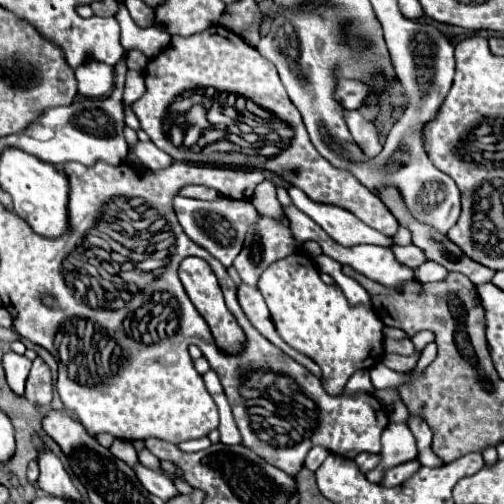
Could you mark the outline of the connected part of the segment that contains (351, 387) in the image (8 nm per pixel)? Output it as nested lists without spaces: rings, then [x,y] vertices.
[[[367,369],[356,371],[349,378],[344,388],[343,395],[351,395],[351,393],[357,393],[357,391],[363,391],[363,393],[373,393],[373,391],[375,391]]]

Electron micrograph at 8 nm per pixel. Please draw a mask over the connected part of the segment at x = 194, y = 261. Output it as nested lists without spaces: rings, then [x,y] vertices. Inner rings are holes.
[[[187,257],[181,261],[181,267],[179,267],[179,279],[191,299],[191,303],[199,309],[201,317],[207,321],[211,333],[213,333],[213,339],[215,339],[215,345],[221,349],[221,353],[225,355],[239,355],[247,337],[243,333],[243,329],[237,325],[235,317],[229,313],[229,309],[225,307],[225,301],[223,301],[223,293],[219,289],[219,283],[217,283],[217,277],[215,273],[211,271],[209,263],[199,259],[199,257]]]

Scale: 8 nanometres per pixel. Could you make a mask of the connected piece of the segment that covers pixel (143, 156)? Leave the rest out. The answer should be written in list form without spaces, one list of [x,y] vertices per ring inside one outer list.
[[[141,129],[137,131],[137,137],[139,137],[139,141],[137,141],[129,151],[139,159],[141,165],[145,165],[145,167],[153,167],[153,169],[159,169],[159,167],[167,167],[167,165],[173,163],[173,159],[171,159],[165,151],[157,149],[151,141],[147,141],[149,137],[147,137]]]

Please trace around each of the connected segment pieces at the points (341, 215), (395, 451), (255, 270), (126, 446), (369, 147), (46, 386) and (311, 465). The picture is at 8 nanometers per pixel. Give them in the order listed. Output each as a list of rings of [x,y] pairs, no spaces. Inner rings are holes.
[[[289,186],[289,195],[297,209],[301,209],[307,215],[313,215],[315,223],[321,225],[323,231],[343,247],[353,247],[353,245],[361,245],[361,243],[373,243],[373,245],[381,245],[381,247],[389,247],[393,243],[397,243],[397,245],[411,243],[411,233],[405,227],[401,227],[397,231],[397,235],[393,239],[389,239],[383,233],[369,229],[369,225],[365,225],[363,221],[359,221],[353,213],[349,213],[345,209],[339,209],[335,205],[313,203],[297,187]]]
[[[389,423],[387,429],[383,431],[383,451],[381,451],[381,461],[377,467],[373,467],[369,473],[365,473],[365,477],[371,483],[381,483],[385,473],[399,465],[405,463],[409,459],[417,457],[417,447],[415,447],[415,437],[409,431],[407,425],[401,423]]]
[[[259,215],[257,223],[249,227],[245,245],[241,253],[235,257],[233,267],[241,275],[241,281],[247,285],[257,285],[265,267],[273,261],[289,257],[289,253],[297,253],[301,249],[299,243],[293,241],[293,233],[289,233],[289,219],[271,219]]]
[[[116,438],[109,450],[115,455],[115,457],[121,459],[132,468],[139,463],[137,453],[131,441]]]
[[[343,111],[345,123],[355,139],[355,143],[359,145],[359,149],[367,155],[367,157],[375,157],[381,153],[381,143],[379,143],[379,131],[377,127],[363,119],[363,115],[359,111]]]
[[[37,357],[33,361],[33,367],[31,367],[31,373],[29,373],[29,379],[27,379],[25,397],[27,397],[27,401],[31,401],[39,409],[43,409],[51,403],[51,397],[53,397],[51,371],[41,357]]]
[[[313,447],[309,453],[307,453],[307,459],[305,459],[305,467],[309,471],[315,471],[325,459],[327,459],[329,451],[325,447]]]

